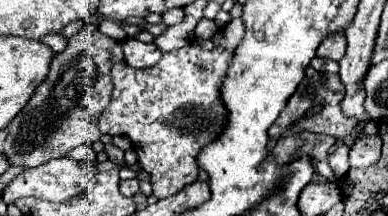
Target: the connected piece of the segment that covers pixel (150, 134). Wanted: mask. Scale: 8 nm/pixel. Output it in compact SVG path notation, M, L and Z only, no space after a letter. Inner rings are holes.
M233 18L225 28L215 32L211 38L207 40L193 38L183 48L163 54L161 60L149 68L135 70L131 66L113 62L111 66L113 94L109 106L99 116L99 130L101 134L109 136L121 134L131 140L133 150L139 156L139 164L151 176L153 194L157 198L167 198L197 180L195 156L199 154L199 148L203 148L203 144L209 144L215 136L219 136L223 128L223 118L227 112L223 110L223 102L219 102L219 84L223 82L227 64L231 62L233 50L237 48L241 38L243 38L243 22L241 18Z

